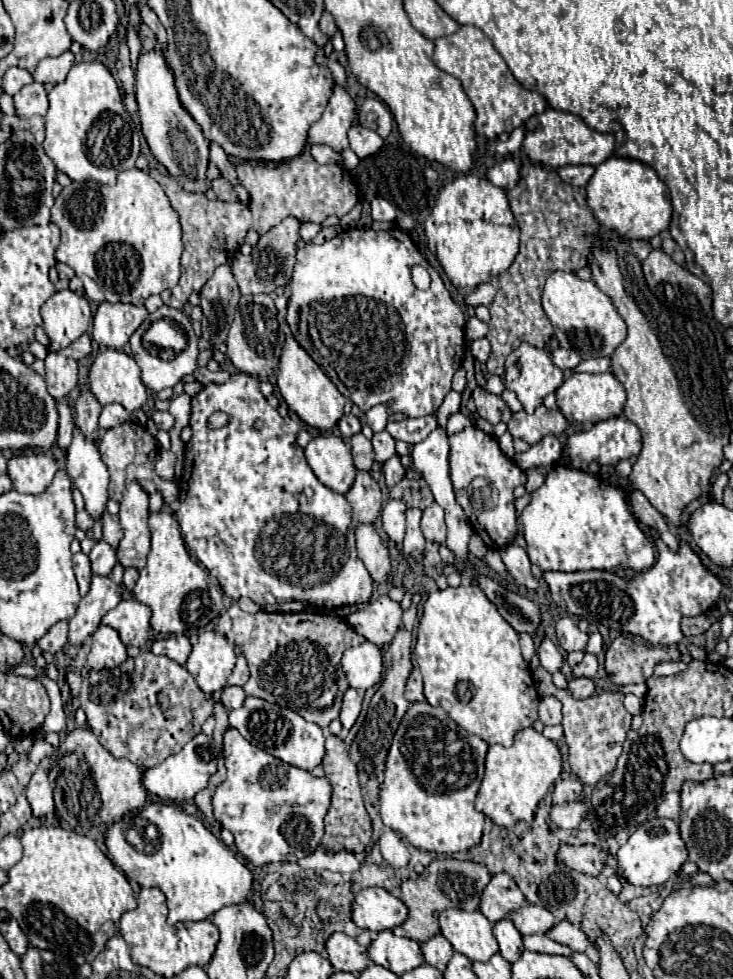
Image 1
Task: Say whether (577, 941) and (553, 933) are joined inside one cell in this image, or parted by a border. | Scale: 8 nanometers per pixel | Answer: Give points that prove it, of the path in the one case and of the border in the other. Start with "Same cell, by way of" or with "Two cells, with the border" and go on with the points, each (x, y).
Same cell, by way of (567, 933)

